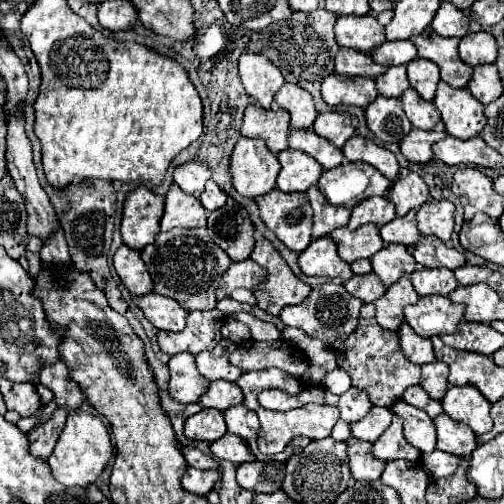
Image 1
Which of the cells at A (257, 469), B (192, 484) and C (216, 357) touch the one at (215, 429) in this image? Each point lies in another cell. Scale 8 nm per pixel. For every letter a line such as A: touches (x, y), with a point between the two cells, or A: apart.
A: apart
B: apart
C: apart

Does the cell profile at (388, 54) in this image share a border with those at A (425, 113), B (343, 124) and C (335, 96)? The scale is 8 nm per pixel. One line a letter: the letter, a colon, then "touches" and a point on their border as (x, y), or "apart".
A: apart
B: apart
C: apart

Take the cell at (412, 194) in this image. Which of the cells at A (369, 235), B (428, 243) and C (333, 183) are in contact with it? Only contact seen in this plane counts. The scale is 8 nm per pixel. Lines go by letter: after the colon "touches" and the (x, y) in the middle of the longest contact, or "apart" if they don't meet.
A: apart
B: apart
C: touches (388, 188)

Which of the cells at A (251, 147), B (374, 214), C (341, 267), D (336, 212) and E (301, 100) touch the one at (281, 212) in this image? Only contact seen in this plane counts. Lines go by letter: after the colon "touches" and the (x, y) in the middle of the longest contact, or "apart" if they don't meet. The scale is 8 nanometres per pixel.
A: touches (264, 193)
B: apart
C: touches (306, 246)
D: touches (312, 213)
E: apart

